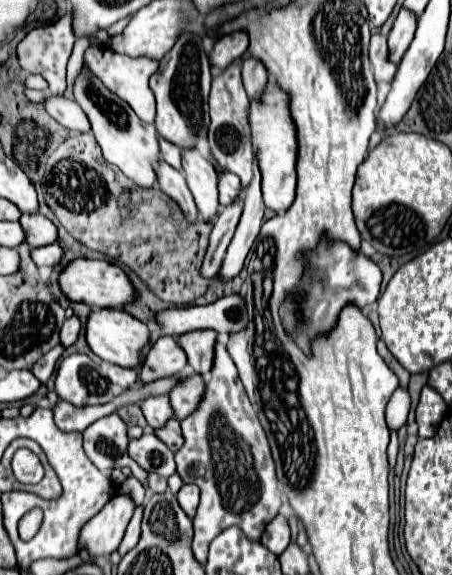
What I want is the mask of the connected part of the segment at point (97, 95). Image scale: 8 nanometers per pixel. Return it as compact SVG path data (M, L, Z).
M82 69L80 77L74 83L74 97L92 123L92 133L102 149L104 159L116 165L138 187L144 189L156 187L156 165L160 161L160 145L156 129L152 125L142 123L128 103L112 95L94 75L88 75L86 69Z

